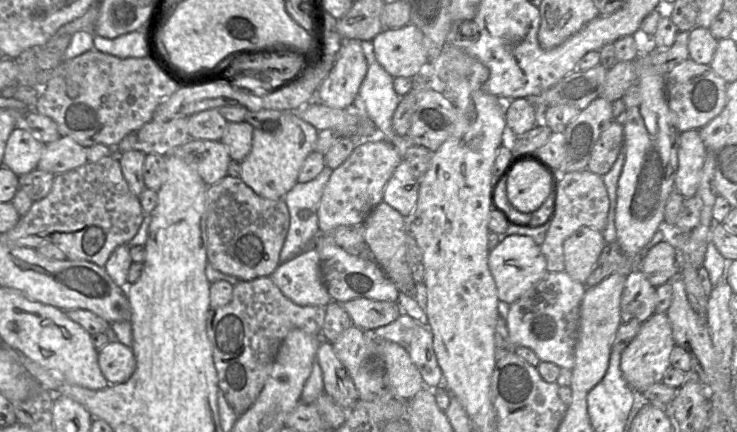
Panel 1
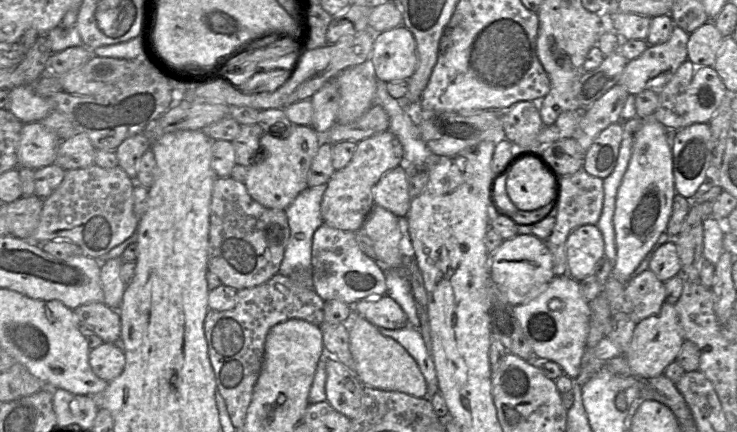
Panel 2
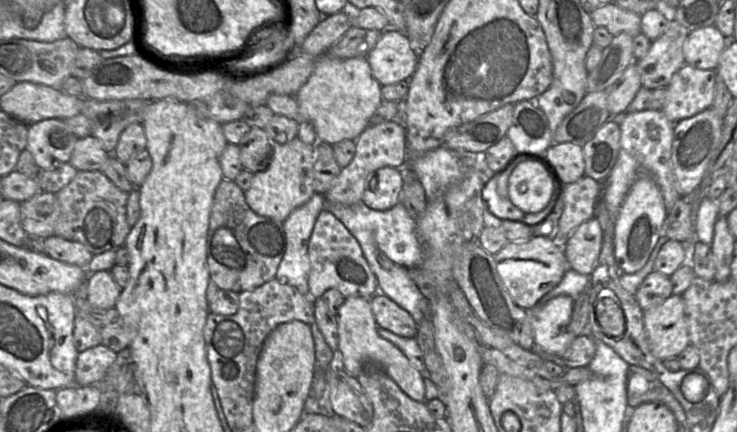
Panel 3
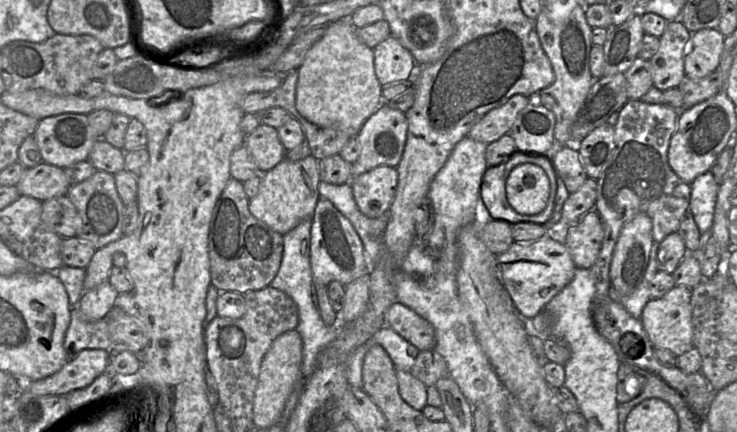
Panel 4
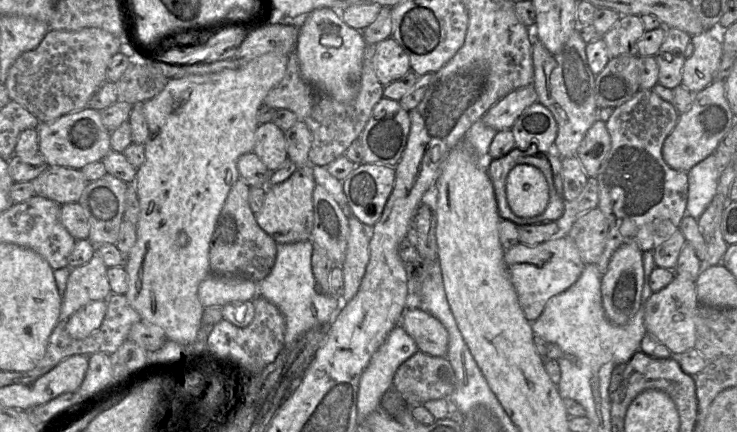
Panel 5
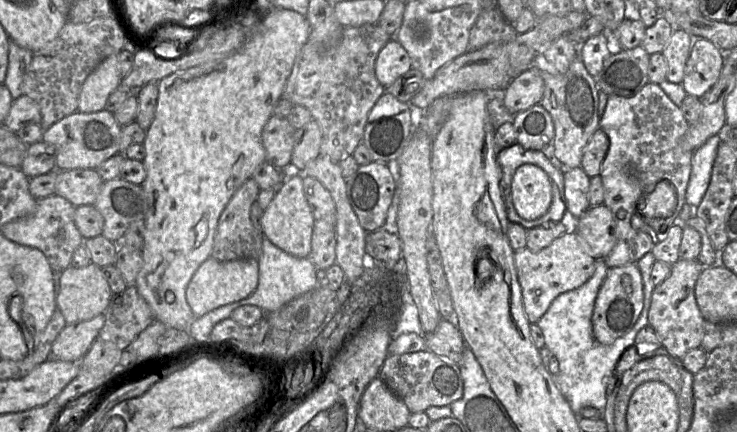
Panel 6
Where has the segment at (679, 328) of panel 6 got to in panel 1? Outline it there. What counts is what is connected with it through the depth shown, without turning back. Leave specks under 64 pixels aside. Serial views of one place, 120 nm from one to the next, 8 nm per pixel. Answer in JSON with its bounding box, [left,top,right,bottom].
[620,312,674,393]

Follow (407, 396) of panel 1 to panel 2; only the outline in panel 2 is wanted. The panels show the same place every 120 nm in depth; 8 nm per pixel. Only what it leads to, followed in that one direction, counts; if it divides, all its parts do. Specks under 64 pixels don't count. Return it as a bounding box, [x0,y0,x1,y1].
[344,308,427,398]

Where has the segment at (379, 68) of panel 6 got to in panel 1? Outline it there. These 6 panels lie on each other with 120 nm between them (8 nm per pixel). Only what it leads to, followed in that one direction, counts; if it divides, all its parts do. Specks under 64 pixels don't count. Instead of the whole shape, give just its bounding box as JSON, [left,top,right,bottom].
[372,24,430,77]

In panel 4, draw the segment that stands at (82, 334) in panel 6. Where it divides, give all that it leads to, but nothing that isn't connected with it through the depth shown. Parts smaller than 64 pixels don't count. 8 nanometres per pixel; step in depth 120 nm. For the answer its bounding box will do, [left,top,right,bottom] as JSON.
[78,281,118,322]

